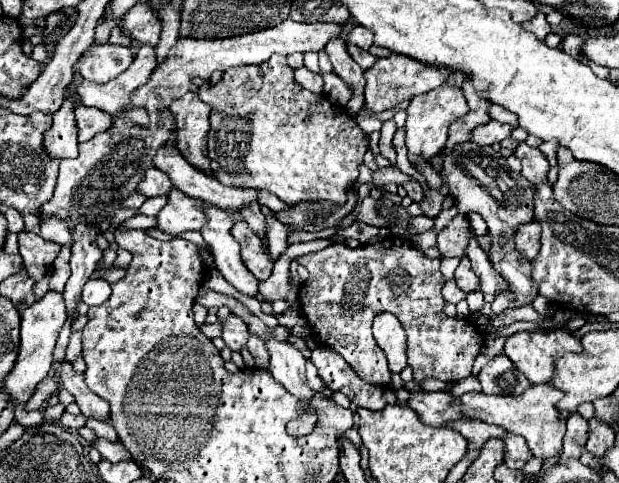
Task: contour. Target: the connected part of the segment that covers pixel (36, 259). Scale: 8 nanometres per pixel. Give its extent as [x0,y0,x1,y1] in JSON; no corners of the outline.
[18,233,60,281]

